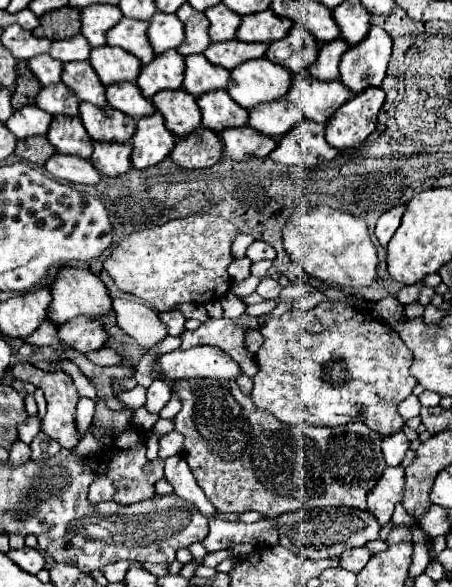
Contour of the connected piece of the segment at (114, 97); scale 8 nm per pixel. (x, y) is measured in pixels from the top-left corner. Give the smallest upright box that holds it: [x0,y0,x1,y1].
[106,83,156,119]

